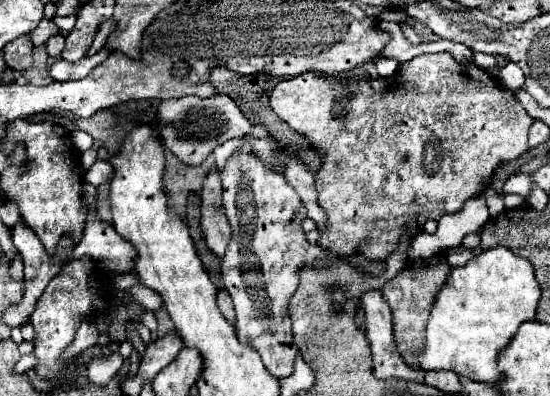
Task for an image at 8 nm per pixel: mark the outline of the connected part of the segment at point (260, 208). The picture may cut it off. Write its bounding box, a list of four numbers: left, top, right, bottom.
[220,146,332,378]

